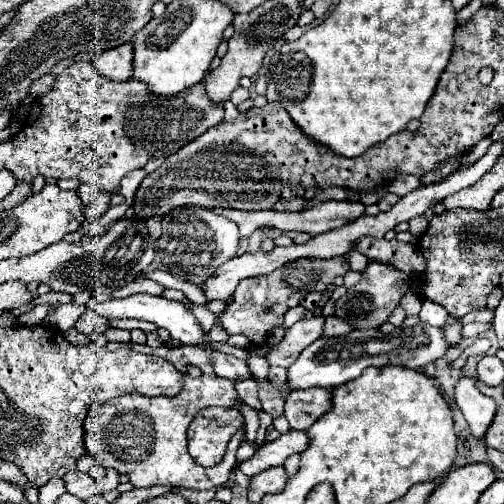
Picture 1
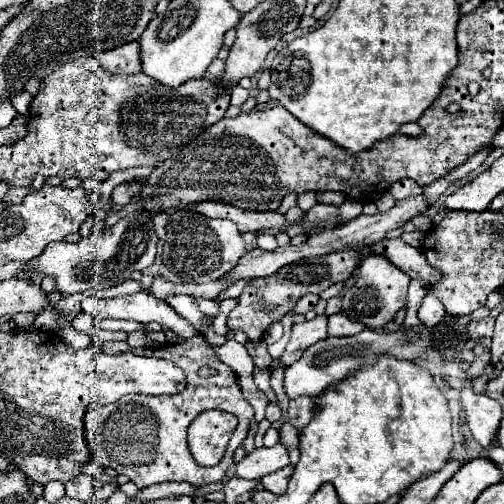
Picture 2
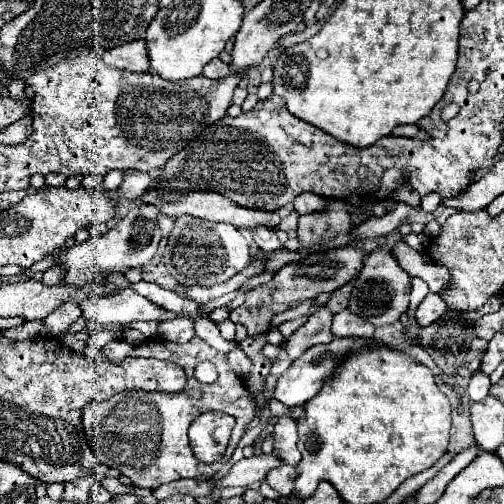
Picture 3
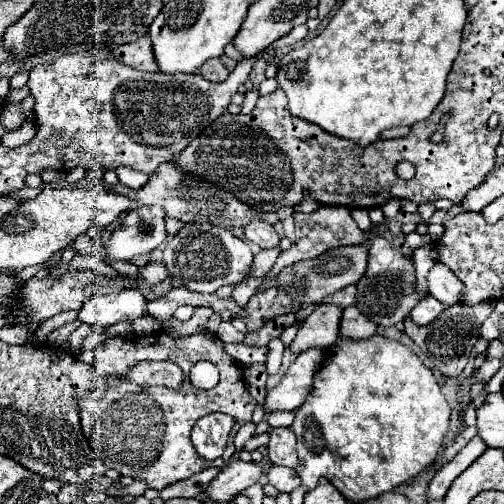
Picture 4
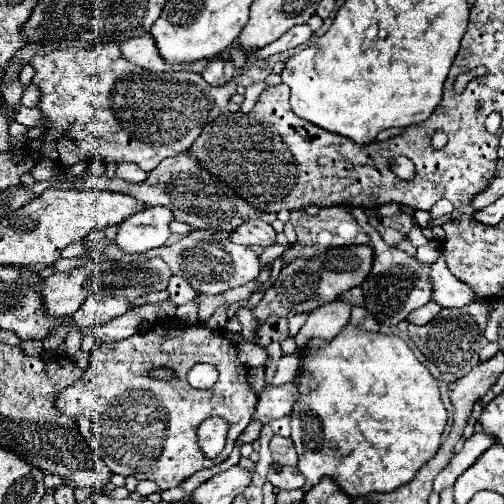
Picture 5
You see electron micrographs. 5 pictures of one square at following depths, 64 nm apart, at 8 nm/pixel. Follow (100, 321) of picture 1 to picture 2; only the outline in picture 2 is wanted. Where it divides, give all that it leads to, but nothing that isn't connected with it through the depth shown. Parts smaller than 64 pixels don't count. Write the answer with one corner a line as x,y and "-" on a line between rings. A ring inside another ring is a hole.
78,314
74,320
72,320
72,328
74,330
80,330
80,332
86,332
86,334
92,334
96,330
96,320
88,314

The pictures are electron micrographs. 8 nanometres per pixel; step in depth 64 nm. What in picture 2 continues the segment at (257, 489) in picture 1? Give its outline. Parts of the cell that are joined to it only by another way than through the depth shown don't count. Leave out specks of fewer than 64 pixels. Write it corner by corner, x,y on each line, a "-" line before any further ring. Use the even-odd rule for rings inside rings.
288,464
286,468
280,468
280,470
276,470
276,472
268,474
268,476
264,476
260,482
264,484
264,488
266,488
268,492
272,492
272,494
284,494
292,472
294,472
294,466

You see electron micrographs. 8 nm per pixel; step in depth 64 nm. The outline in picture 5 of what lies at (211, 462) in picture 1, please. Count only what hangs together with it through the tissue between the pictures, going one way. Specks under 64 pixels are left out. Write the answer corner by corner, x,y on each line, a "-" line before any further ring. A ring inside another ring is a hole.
210,418
200,424
198,444
208,458
216,458
222,452
226,442
226,432
228,432
228,424
222,418

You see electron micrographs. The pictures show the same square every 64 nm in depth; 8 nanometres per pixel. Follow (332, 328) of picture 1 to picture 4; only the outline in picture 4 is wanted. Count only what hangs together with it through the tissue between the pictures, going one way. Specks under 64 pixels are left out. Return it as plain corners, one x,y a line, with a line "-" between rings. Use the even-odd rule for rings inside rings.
350,306
344,310
342,316
342,324
340,324
340,334
342,336
350,336
354,340
364,340
376,334
376,324
372,324
372,320
368,320
356,306

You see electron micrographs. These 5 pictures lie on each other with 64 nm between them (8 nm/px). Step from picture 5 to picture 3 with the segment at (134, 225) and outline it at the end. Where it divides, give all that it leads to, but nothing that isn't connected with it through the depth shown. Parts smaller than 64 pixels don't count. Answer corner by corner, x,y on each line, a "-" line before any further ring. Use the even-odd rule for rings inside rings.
138,206
132,208
108,234
100,238
90,238
84,244
76,244
72,248
62,248
58,256
58,266
66,268
64,282
70,286
84,286
92,278
96,278
98,272
110,270
110,272
122,272
126,268
142,268
148,260
154,258
158,242
162,238
160,226
158,226
160,210
156,206

